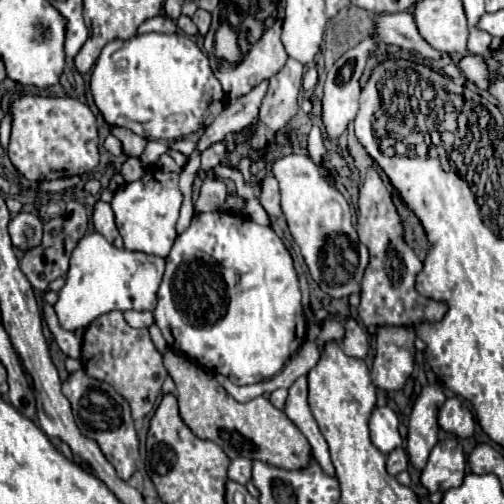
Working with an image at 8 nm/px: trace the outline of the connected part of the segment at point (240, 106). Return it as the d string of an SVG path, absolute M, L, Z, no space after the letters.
M262 82L260 86L256 86L246 96L228 102L230 106L226 104L224 110L216 116L216 120L210 126L206 126L206 130L204 130L202 138L198 140L196 148L202 152L210 144L224 140L226 134L250 126L258 116L258 108L260 108L260 102L262 102L262 98L266 94L266 88L268 88L268 82Z

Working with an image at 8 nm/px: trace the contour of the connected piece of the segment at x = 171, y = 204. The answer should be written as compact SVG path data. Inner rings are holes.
M148 166L146 174L140 180L126 182L124 186L120 186L114 192L110 206L116 214L116 224L118 224L120 236L124 238L124 248L166 258L176 240L174 226L176 226L182 202L184 202L184 196L178 188L178 174L162 172L156 166Z

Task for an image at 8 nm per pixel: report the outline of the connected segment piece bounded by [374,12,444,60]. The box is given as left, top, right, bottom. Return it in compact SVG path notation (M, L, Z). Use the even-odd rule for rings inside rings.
M394 12L374 16L378 40L390 46L398 46L400 50L420 54L426 60L440 60L444 54L434 50L418 32L414 16L410 12Z

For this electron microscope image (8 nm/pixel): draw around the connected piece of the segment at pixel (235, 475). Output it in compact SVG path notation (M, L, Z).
M238 456L228 466L228 478L240 484L246 484L250 480L250 468L252 468L252 460Z

